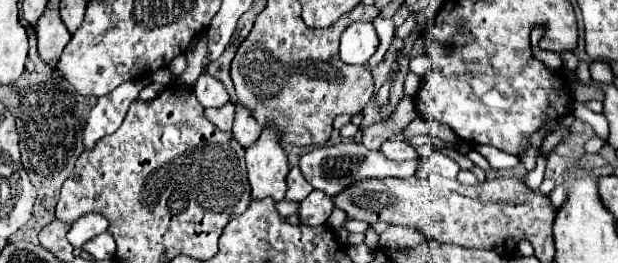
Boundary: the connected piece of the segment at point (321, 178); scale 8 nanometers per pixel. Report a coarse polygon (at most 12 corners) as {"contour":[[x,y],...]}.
{"contour":[[364,144],[314,148],[304,178],[330,198],[368,178],[410,178],[418,160],[392,162]]}

